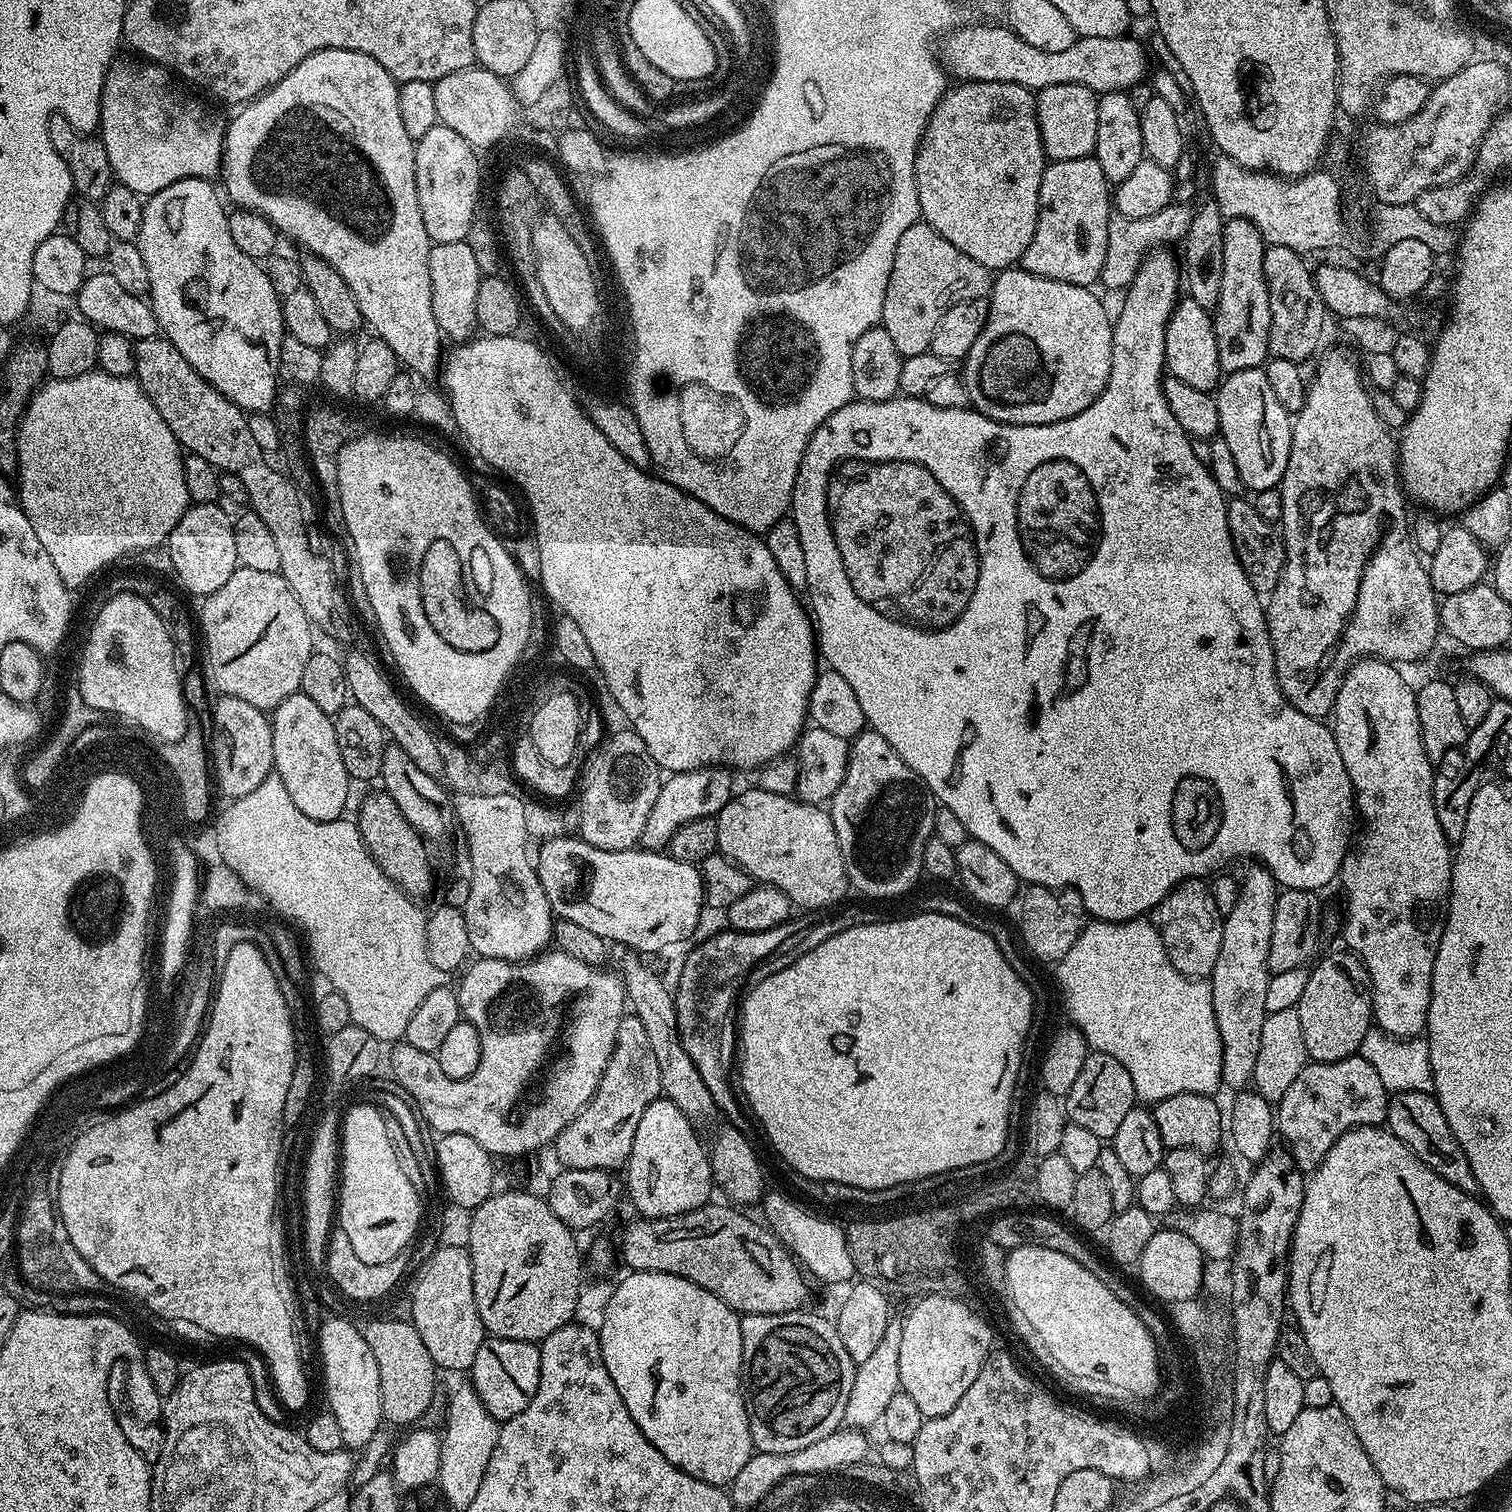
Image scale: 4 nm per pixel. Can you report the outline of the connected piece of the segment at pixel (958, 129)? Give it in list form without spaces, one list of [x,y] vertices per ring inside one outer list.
[[[974,80],[955,86],[936,103],[916,152],[914,174],[920,215],[923,223],[938,230],[950,246],[962,250],[974,262],[982,262],[990,270],[1011,268],[1030,246],[1038,222],[1038,190],[1046,157],[1036,121],[1036,97],[1033,89],[1014,82]]]

